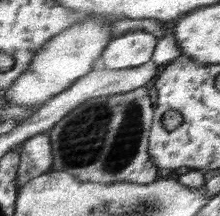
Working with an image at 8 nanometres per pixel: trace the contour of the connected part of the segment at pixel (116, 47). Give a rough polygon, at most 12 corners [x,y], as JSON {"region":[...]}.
{"region":[[126,33],[107,46],[101,66],[118,70],[148,64],[161,38]]}

